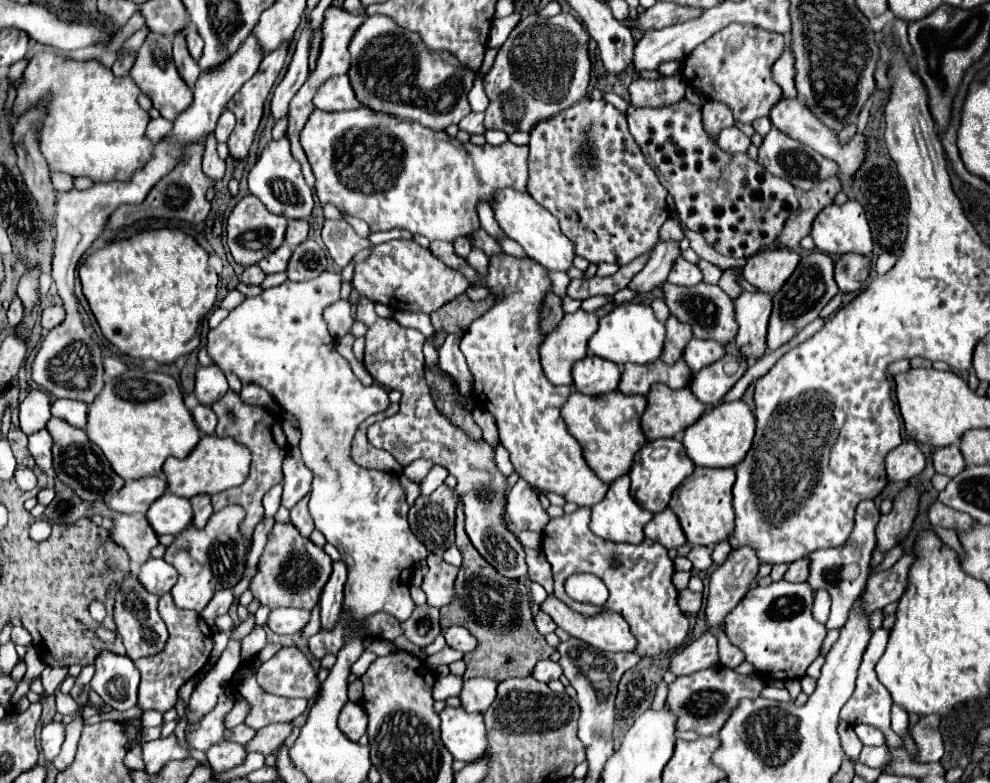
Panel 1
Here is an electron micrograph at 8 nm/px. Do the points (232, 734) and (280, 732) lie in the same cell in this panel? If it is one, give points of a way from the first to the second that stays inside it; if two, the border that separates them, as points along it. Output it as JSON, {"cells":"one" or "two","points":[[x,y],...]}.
{"cells":"two","points":[[245,745],[247,743],[250,743],[250,740],[254,739],[256,731]]}

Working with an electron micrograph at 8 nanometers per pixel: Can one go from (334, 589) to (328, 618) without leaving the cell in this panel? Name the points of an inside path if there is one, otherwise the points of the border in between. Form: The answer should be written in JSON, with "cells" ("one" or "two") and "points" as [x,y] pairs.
{"cells":"one","points":[[327,603]]}

